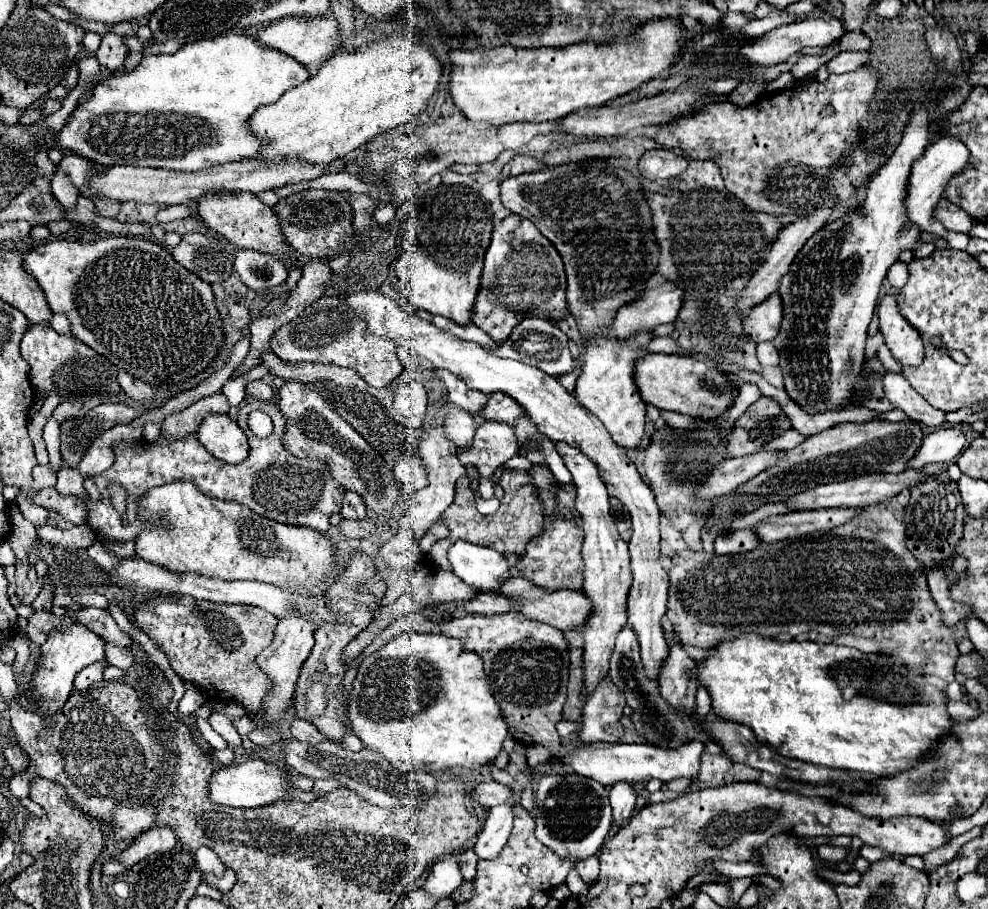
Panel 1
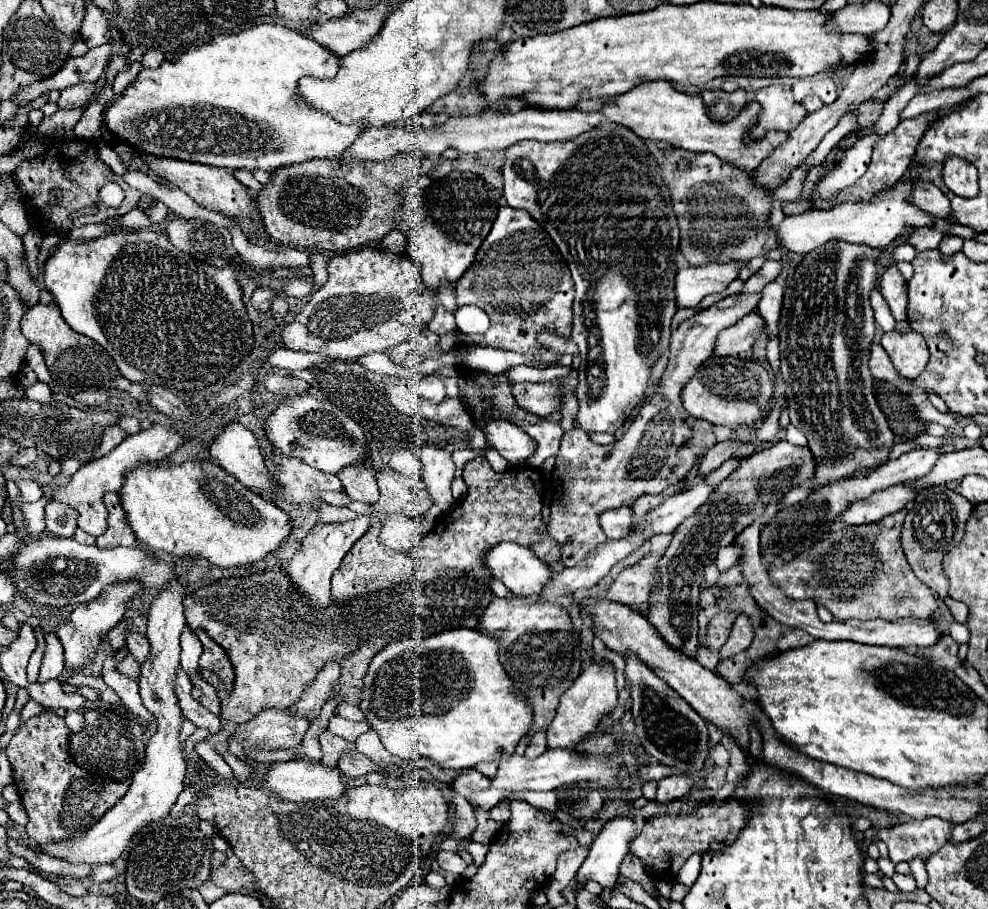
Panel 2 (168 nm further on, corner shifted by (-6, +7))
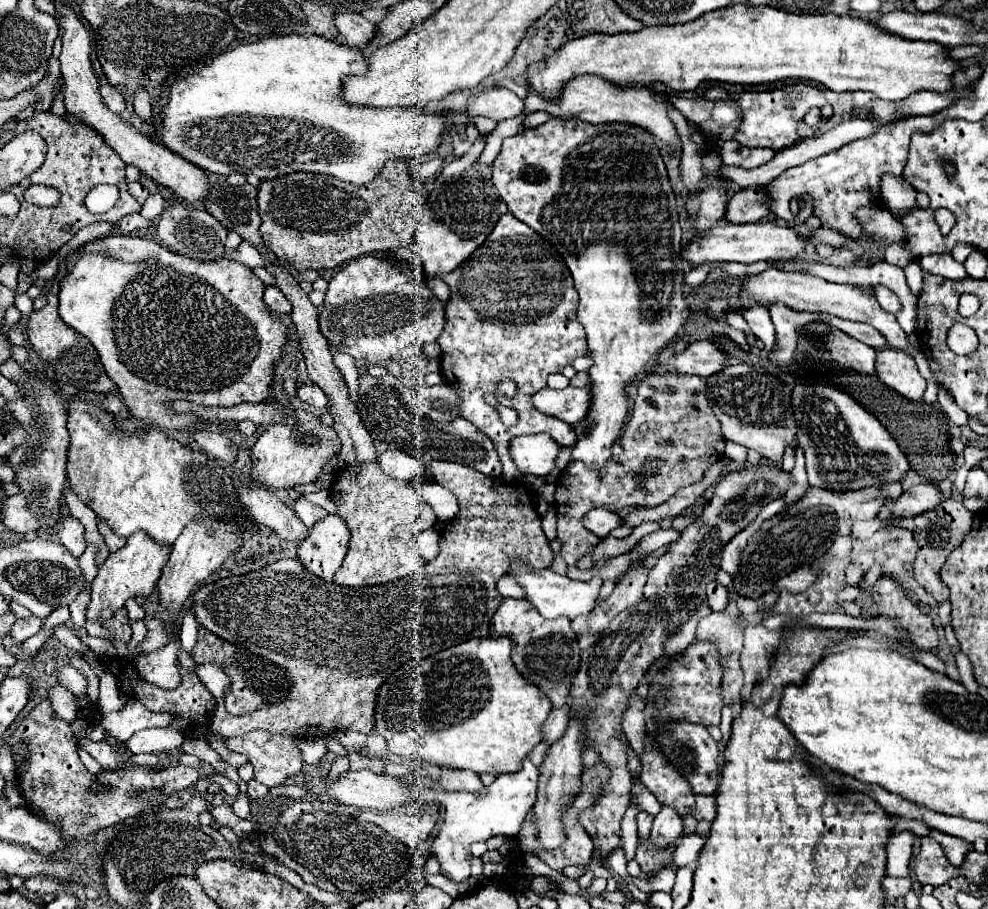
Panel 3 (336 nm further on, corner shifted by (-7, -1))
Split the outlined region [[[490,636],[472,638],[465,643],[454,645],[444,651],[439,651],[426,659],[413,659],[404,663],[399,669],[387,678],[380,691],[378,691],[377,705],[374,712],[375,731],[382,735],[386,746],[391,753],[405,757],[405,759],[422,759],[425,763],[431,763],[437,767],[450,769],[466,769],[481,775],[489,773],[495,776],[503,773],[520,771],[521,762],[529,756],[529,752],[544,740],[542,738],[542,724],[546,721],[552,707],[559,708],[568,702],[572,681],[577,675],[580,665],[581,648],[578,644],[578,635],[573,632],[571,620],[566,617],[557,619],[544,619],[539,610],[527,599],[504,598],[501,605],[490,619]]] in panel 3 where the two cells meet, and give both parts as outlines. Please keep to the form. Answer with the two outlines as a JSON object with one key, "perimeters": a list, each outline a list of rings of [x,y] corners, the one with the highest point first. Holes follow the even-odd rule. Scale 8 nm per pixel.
{"perimeters":[[[[504,598],[490,619],[490,636],[510,637],[513,640],[512,661],[521,676],[548,695],[552,707],[568,702],[572,681],[580,665],[581,648],[571,620],[566,617],[544,619],[527,599]]],[[[510,637],[472,638],[396,669],[378,691],[374,712],[375,731],[384,737],[387,749],[405,759],[422,759],[437,767],[466,769],[479,775],[520,771],[521,762],[544,740],[542,724],[552,703],[542,689],[521,676],[512,661],[512,647]]]]}

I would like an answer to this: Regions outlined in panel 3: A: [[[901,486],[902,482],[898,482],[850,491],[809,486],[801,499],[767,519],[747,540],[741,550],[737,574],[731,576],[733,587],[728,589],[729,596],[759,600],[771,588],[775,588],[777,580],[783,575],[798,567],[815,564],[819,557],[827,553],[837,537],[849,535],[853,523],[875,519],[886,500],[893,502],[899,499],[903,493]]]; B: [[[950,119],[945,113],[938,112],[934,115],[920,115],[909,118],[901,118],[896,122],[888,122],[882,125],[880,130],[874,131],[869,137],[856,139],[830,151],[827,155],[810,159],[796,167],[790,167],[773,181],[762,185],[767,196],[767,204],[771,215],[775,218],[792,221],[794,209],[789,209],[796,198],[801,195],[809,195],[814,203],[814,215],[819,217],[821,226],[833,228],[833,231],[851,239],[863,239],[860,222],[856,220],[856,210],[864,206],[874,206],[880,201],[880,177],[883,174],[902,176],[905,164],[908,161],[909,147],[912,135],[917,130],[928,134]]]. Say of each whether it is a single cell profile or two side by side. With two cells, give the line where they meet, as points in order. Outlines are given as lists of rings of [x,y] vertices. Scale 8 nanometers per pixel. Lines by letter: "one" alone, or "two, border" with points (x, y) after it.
A: one
B: one

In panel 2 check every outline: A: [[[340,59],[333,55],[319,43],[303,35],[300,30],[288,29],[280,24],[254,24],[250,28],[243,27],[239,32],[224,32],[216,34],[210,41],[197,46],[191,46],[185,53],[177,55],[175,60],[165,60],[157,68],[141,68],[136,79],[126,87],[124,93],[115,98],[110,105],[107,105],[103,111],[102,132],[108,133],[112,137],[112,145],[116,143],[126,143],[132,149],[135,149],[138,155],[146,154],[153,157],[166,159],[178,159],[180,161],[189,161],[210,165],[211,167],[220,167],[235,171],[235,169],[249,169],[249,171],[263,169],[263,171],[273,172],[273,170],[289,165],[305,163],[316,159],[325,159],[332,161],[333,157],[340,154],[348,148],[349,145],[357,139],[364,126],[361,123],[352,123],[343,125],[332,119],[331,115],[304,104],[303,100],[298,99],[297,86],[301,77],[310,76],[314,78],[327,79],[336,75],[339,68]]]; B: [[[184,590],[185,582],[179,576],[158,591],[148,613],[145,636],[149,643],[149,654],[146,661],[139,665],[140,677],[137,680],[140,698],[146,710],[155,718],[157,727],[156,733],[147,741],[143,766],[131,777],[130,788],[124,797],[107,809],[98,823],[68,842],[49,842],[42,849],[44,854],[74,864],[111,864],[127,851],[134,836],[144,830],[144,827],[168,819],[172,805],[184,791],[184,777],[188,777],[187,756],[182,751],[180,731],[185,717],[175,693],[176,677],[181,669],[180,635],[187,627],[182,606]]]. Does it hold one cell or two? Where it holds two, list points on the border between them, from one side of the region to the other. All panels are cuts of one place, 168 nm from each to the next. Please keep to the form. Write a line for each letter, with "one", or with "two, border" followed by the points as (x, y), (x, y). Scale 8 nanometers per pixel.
A: one
B: one

